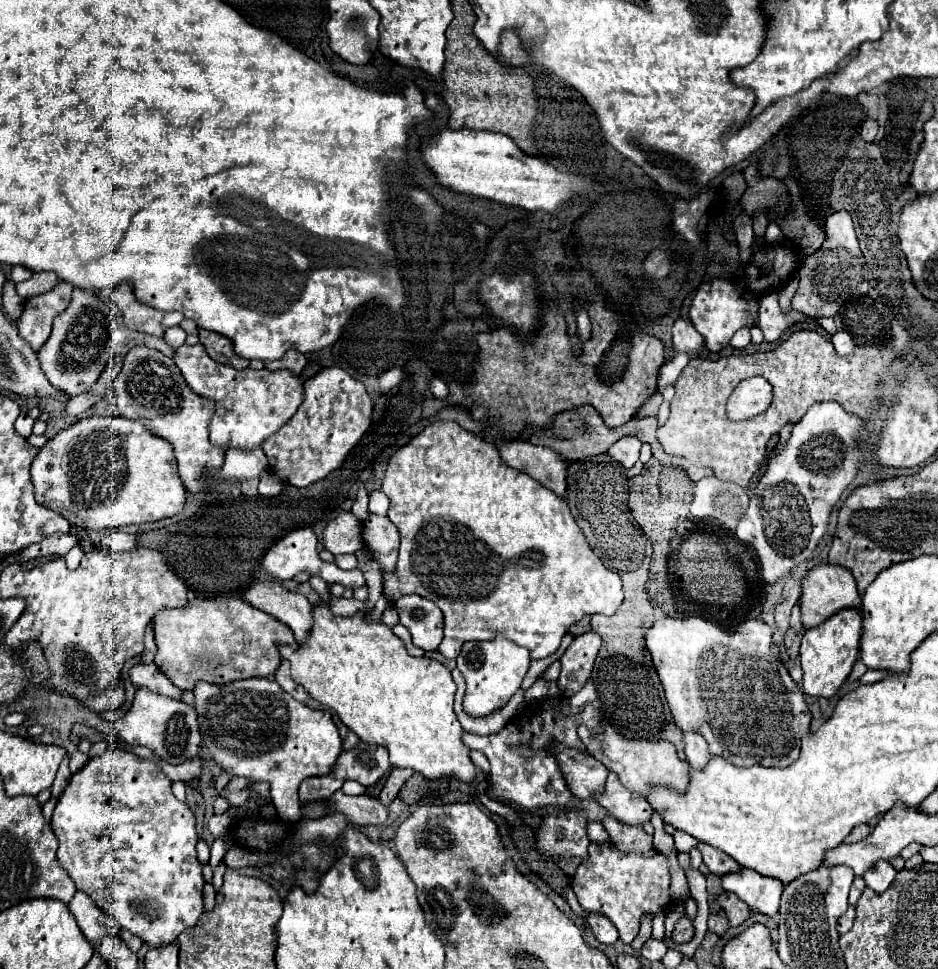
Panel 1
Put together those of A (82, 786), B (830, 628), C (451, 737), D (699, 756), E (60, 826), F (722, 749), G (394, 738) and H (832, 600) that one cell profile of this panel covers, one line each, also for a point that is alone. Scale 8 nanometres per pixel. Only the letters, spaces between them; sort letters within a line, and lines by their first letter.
A E
B
C G
D
F
H

